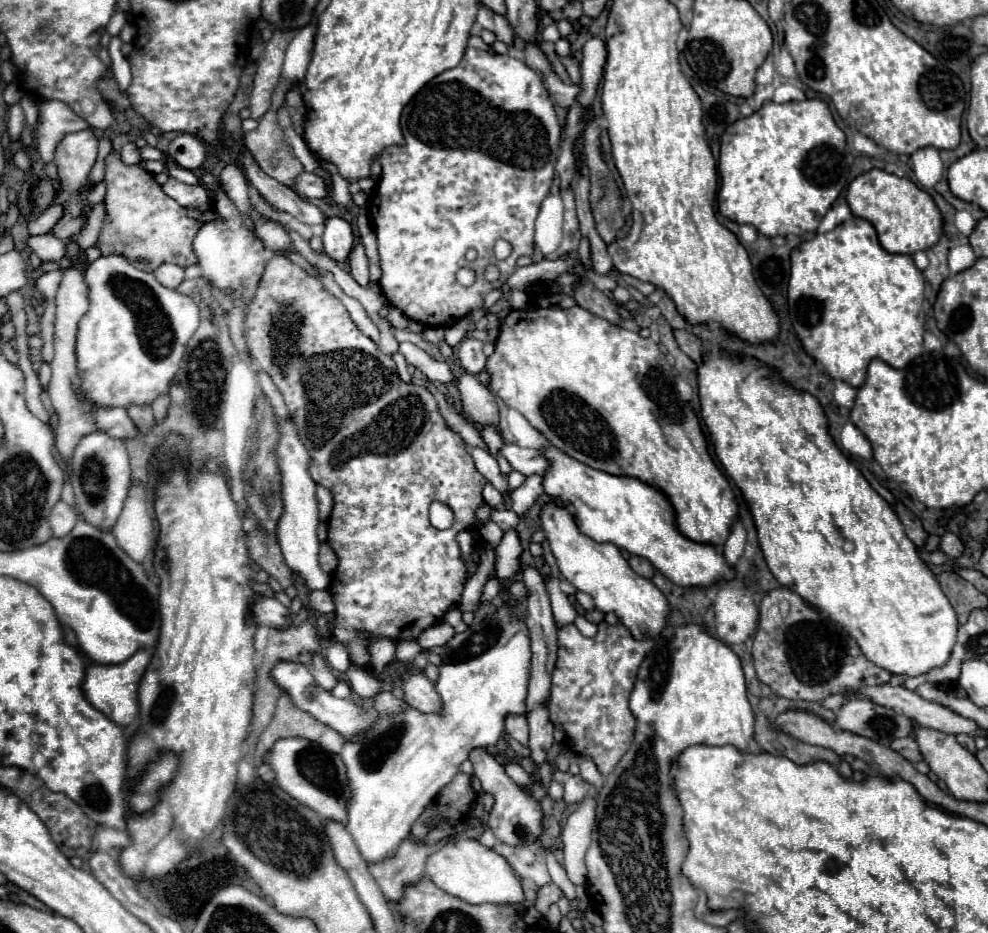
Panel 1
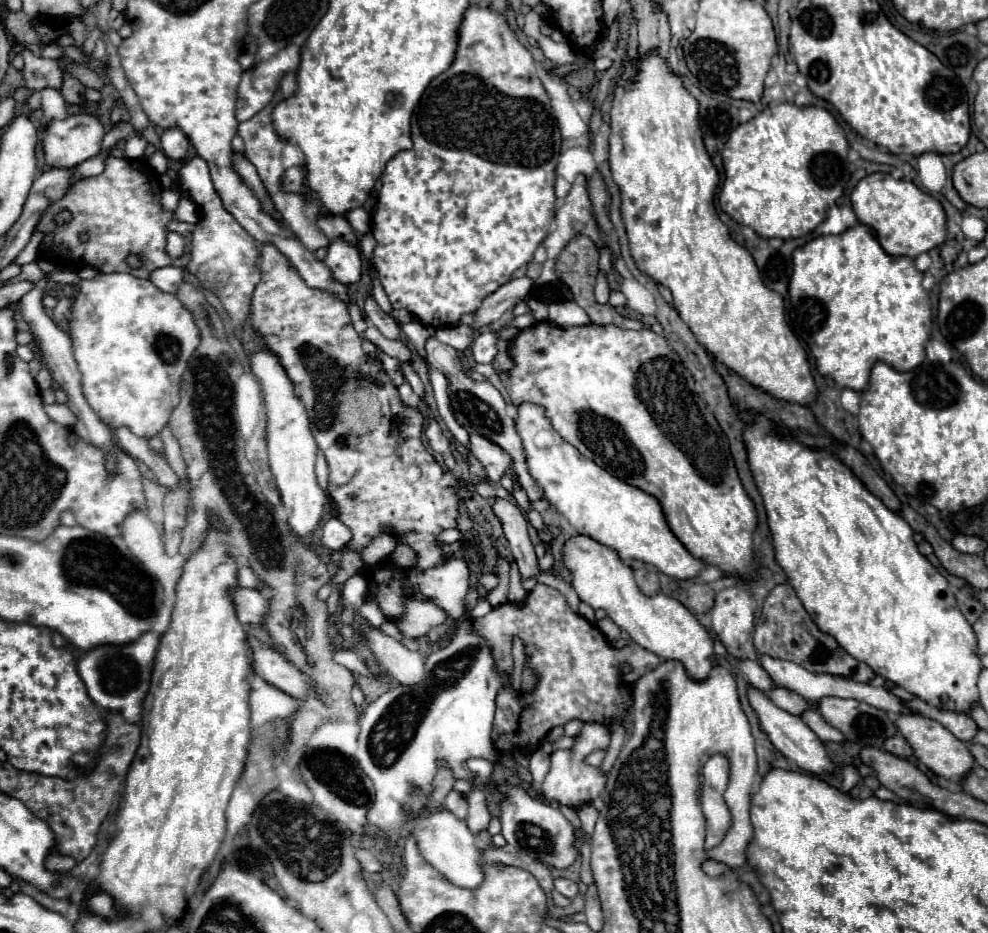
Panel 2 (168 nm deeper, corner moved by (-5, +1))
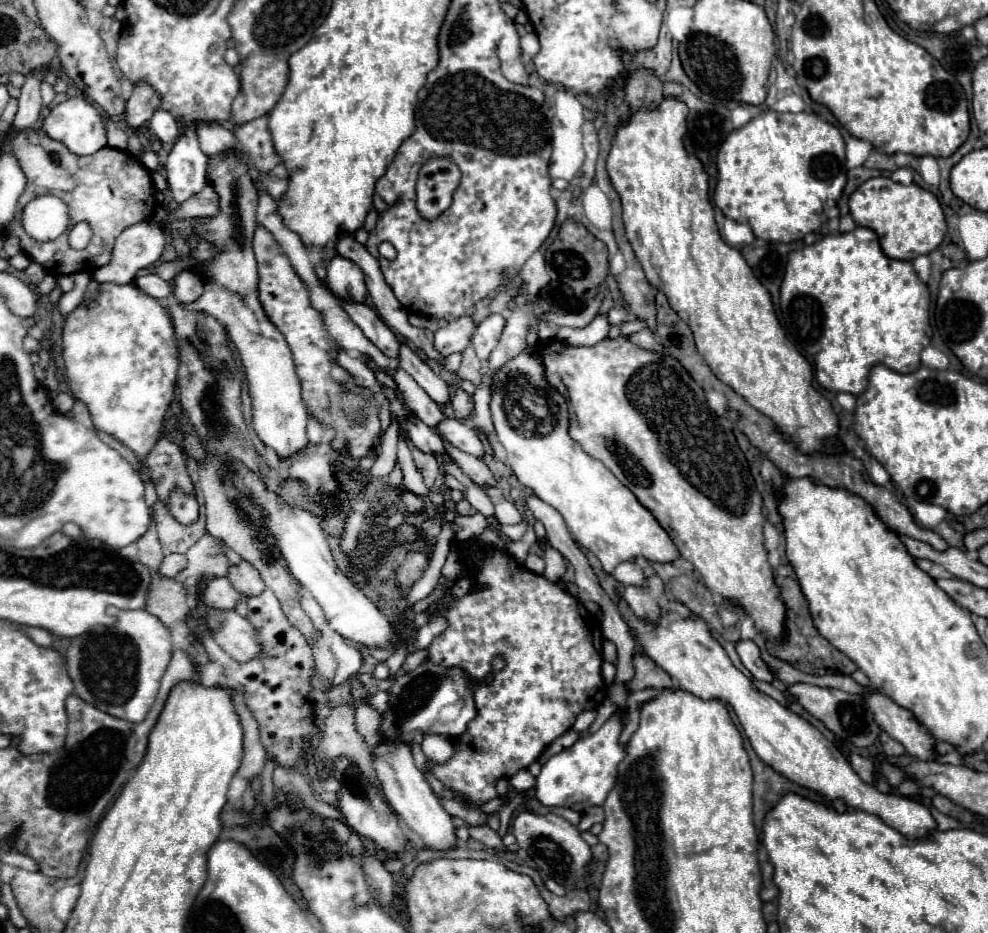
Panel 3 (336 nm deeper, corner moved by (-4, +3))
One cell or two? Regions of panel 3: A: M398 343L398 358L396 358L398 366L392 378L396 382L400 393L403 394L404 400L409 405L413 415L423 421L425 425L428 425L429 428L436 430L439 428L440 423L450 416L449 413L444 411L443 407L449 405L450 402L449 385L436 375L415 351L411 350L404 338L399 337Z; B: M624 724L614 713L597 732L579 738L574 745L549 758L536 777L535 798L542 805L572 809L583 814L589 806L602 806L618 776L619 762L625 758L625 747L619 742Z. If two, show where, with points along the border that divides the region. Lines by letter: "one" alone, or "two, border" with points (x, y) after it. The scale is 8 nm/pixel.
A: two, border (397, 366), (400, 366), (434, 400), (443, 405)
B: one

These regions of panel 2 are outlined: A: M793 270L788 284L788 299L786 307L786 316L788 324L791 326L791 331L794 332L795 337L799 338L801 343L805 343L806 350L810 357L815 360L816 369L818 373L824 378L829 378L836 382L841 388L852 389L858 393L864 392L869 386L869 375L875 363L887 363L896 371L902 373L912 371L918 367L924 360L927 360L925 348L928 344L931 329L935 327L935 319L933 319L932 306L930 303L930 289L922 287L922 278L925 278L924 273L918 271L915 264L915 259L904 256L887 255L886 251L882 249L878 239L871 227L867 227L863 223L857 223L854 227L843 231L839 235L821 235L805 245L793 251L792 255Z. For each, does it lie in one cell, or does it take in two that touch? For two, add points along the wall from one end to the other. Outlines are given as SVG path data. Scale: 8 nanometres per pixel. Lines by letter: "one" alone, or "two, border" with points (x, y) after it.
A: one

